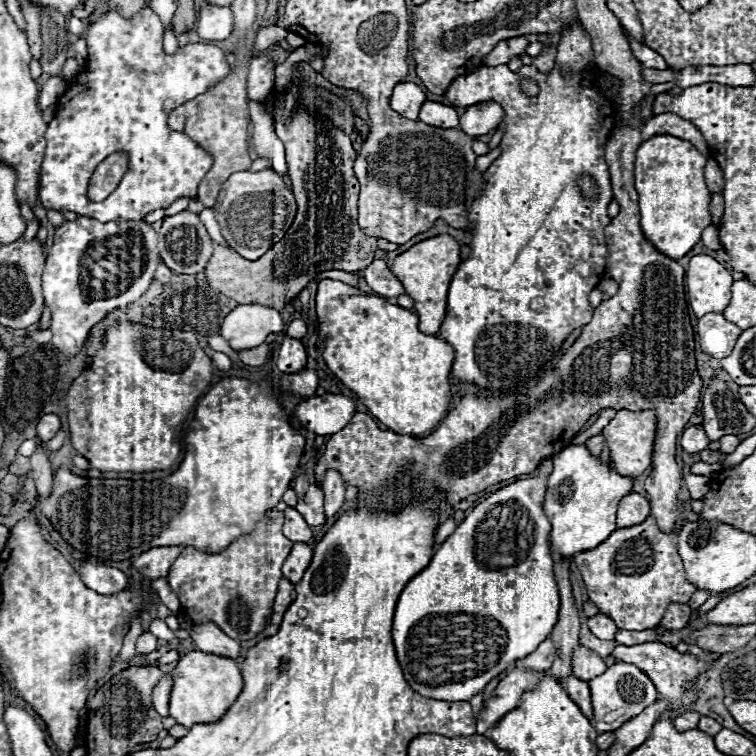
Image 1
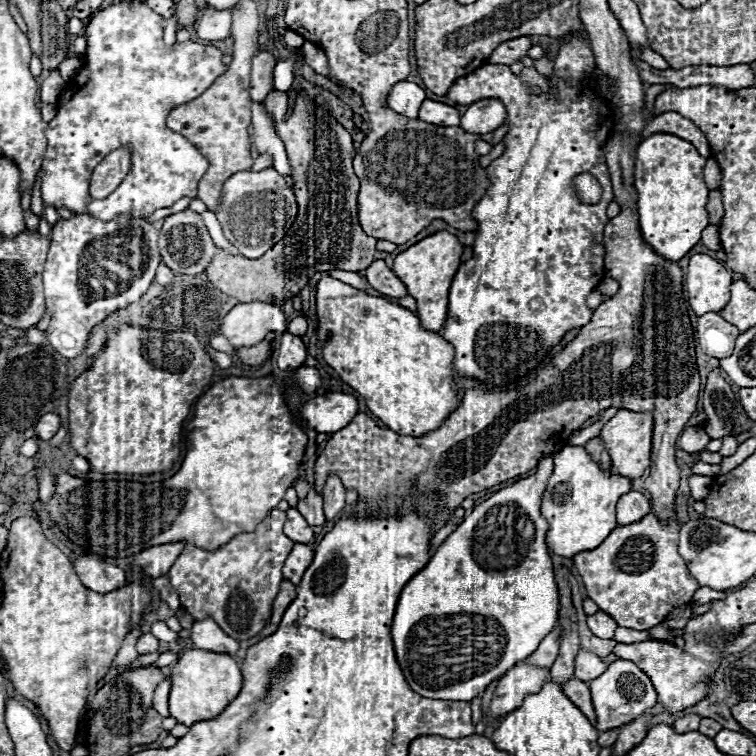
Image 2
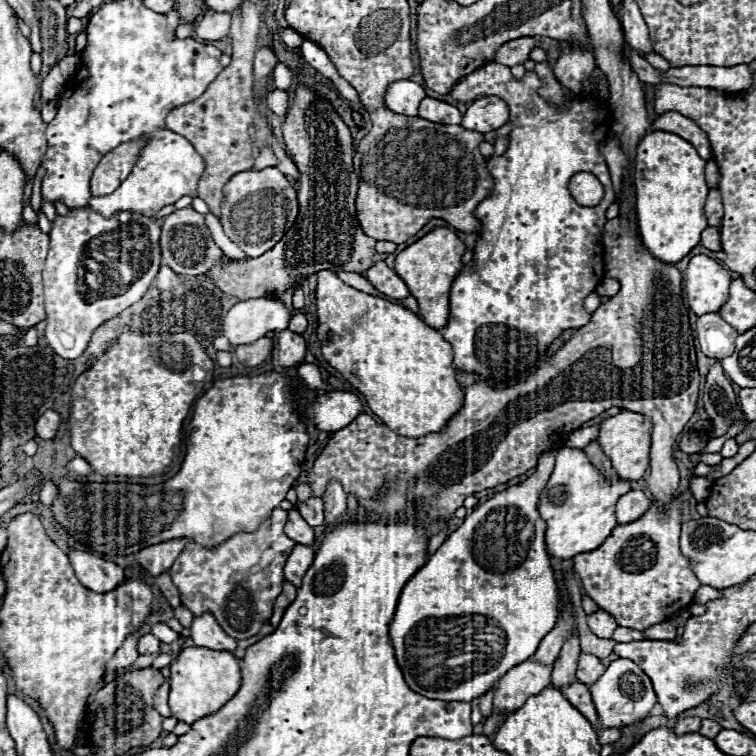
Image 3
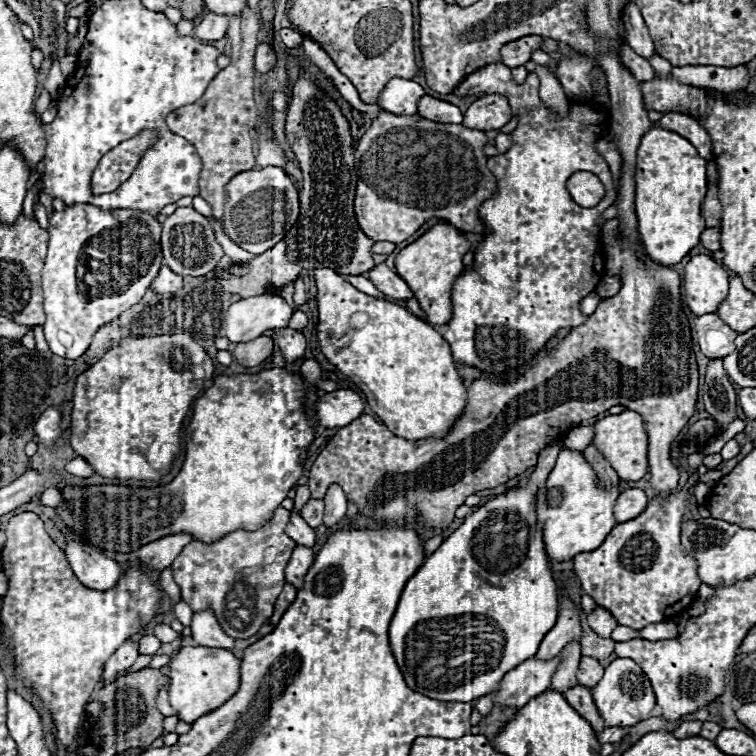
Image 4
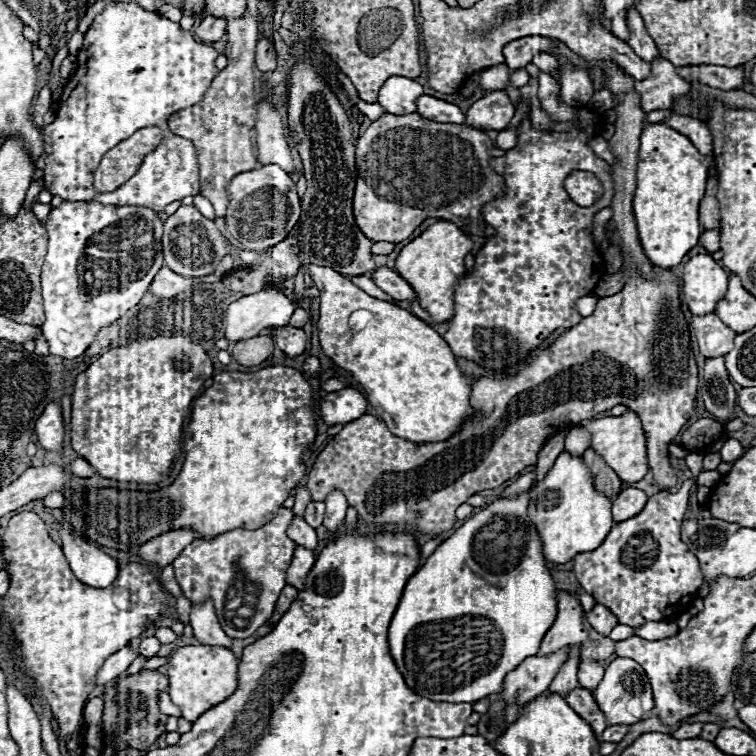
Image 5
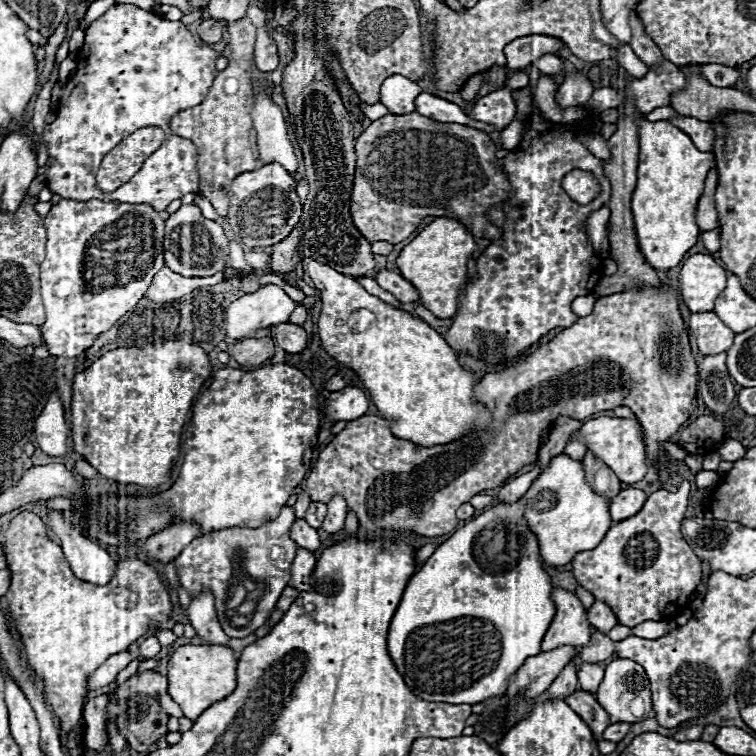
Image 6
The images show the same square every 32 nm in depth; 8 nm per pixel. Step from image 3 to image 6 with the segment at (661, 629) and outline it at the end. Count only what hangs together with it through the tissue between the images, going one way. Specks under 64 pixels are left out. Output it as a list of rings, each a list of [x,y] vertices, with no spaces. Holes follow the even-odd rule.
[[[642,622],[638,626],[632,628],[632,634],[634,636],[640,636],[640,638],[662,638],[664,634],[670,634],[678,624],[674,622]]]

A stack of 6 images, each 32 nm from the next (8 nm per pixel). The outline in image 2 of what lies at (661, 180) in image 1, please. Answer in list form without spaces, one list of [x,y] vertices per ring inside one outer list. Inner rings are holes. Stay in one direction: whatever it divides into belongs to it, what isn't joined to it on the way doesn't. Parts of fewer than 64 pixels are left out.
[[[652,134],[636,150],[634,186],[638,192],[640,230],[654,252],[672,262],[686,256],[700,242],[700,232],[710,224],[706,212],[710,190],[704,184],[704,164],[706,158],[690,142],[672,134]]]

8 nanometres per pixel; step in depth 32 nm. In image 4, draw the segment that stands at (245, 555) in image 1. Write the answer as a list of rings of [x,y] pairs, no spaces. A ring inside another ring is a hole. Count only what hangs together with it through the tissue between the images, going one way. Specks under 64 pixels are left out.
[[[278,508],[272,516],[272,520],[268,520],[262,528],[258,528],[256,532],[244,532],[244,530],[236,530],[228,536],[224,536],[222,540],[214,542],[214,544],[202,544],[202,542],[190,542],[182,554],[174,560],[172,564],[172,574],[174,574],[174,582],[180,586],[182,592],[182,600],[196,612],[196,610],[206,610],[210,608],[220,626],[224,628],[224,632],[232,638],[250,638],[254,636],[262,624],[266,624],[266,620],[272,616],[274,610],[274,602],[284,586],[284,568],[288,564],[288,558],[296,546],[296,542],[292,542],[292,538],[288,538],[284,534],[284,526],[290,520],[290,510]]]

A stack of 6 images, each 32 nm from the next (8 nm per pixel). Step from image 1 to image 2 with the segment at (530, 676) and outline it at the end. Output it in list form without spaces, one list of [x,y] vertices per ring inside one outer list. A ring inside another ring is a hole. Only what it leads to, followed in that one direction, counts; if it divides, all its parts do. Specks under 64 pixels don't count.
[[[518,664],[512,670],[508,670],[500,682],[498,688],[494,690],[494,698],[490,702],[490,710],[482,716],[482,720],[476,724],[476,734],[484,734],[488,722],[496,720],[498,716],[506,716],[508,712],[516,710],[526,694],[538,692],[540,686],[548,680],[548,670],[546,668],[536,668],[536,666],[526,666]]]

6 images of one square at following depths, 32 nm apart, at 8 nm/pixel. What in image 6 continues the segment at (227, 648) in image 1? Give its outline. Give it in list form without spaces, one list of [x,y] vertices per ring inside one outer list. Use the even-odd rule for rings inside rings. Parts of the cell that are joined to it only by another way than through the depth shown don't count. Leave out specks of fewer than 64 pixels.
[[[204,592],[198,598],[190,600],[188,618],[196,630],[196,636],[202,638],[206,644],[228,646],[230,638],[220,628],[220,622],[216,618],[216,610],[214,610],[214,598],[210,592]]]

